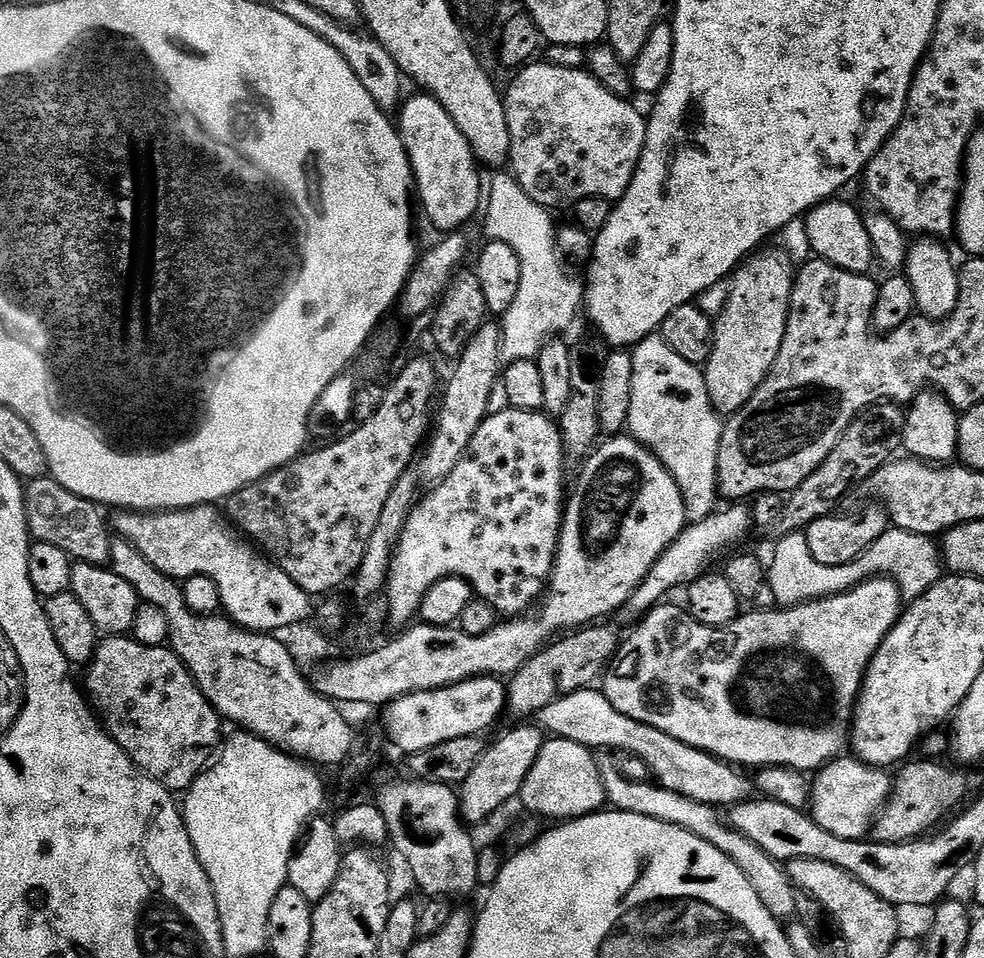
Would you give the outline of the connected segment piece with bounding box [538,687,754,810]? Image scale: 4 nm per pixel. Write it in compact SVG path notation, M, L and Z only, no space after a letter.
M595 687L583 688L574 694L558 698L542 709L538 724L545 733L553 737L578 742L593 750L621 748L622 751L637 756L646 767L652 768L651 779L661 788L672 790L674 794L682 794L682 798L694 798L694 802L727 810L732 805L749 799L754 792L753 781L749 777L747 780L743 771L708 752L686 746L686 742L678 742L678 738L670 738L670 734L662 734L662 730L654 730L654 726L646 726L642 722L634 722L634 718L626 718L626 714L614 710L603 691Z

